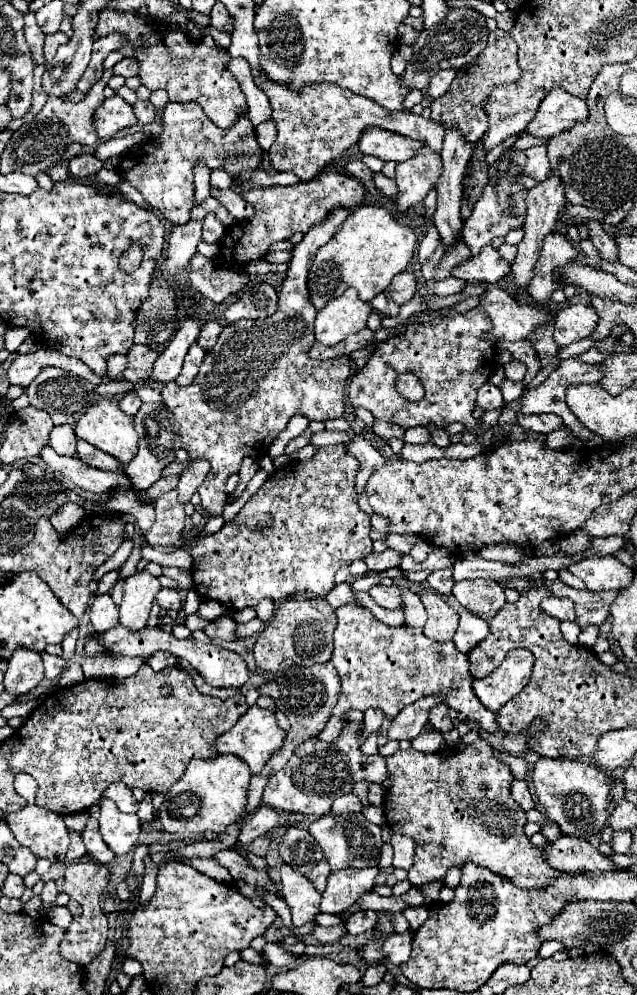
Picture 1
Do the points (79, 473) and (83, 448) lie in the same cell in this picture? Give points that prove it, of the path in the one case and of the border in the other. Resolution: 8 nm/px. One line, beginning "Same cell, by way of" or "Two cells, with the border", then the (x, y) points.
Two cells, with the border (76, 456), (77, 458), (80, 458), (85, 464), (88, 464), (93, 468), (98, 468), (99, 470), (106, 470), (107, 472), (118, 472), (123, 470)

